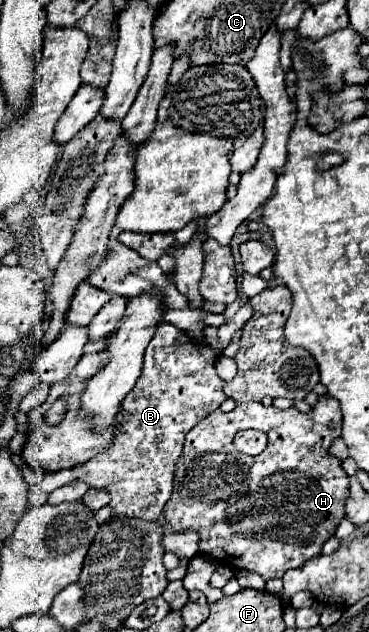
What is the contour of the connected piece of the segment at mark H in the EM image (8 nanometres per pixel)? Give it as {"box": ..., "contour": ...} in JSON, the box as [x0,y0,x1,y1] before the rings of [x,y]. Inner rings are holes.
{"box":[165,395,349,579],"contour":[[[321,395],[317,405],[309,411],[309,413],[301,413],[297,409],[277,409],[277,407],[265,407],[261,403],[239,403],[233,411],[223,413],[221,409],[215,409],[213,413],[209,413],[209,417],[201,419],[187,435],[185,435],[185,447],[181,453],[181,461],[177,461],[177,469],[175,469],[175,479],[173,479],[173,495],[165,505],[165,523],[175,531],[175,533],[183,533],[183,531],[195,531],[199,533],[199,553],[211,557],[215,563],[219,565],[227,565],[231,569],[245,569],[251,573],[259,573],[265,579],[275,579],[275,577],[283,577],[289,569],[297,569],[301,567],[305,561],[317,557],[321,553],[323,543],[335,533],[335,529],[339,527],[341,519],[345,517],[345,501],[349,499],[349,475],[343,471],[341,461],[333,455],[329,455],[329,447],[331,443],[341,435],[341,411],[339,411],[339,401],[331,395]],[[243,429],[257,429],[263,431],[269,437],[269,443],[265,447],[263,453],[249,457],[239,453],[233,447],[233,437],[243,431]]]}

